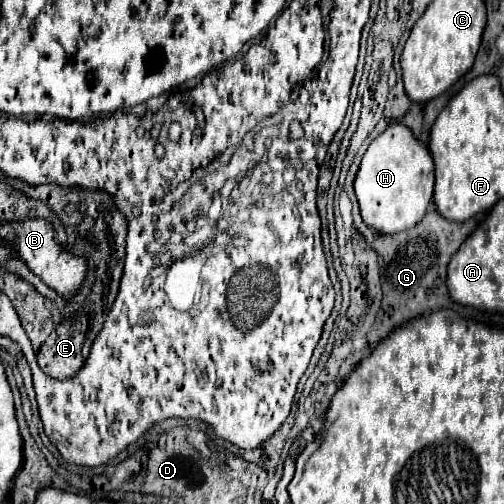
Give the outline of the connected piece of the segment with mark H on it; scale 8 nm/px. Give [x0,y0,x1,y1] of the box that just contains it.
[355,125,433,233]

